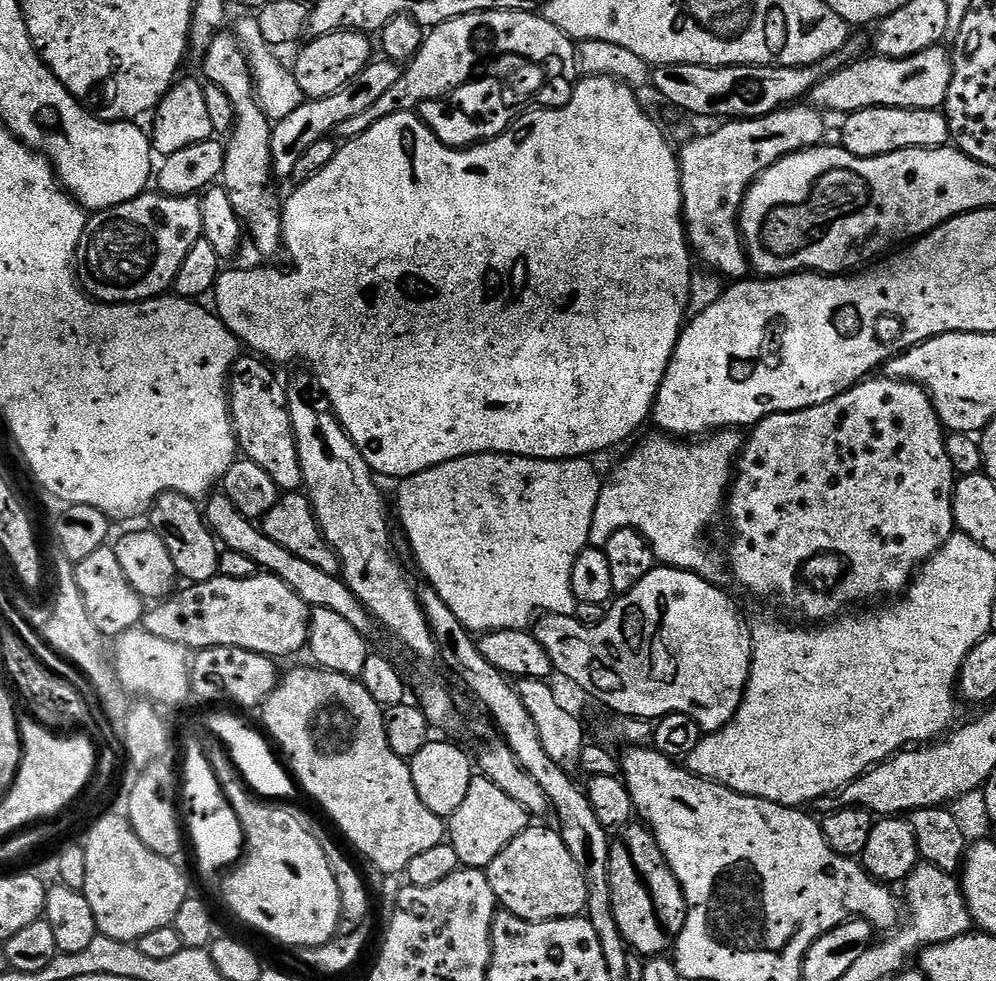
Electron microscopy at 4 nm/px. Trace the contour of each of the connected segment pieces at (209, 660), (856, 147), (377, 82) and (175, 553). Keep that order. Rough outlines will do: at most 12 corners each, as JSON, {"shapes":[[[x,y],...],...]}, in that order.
{"shapes":[[[199,649],[192,696],[259,709],[278,683],[273,657]],[[867,108],[843,117],[839,143],[858,158],[943,148],[935,108]],[[373,59],[342,90],[305,99],[272,130],[272,170],[290,178],[314,142],[370,110],[401,65]],[[167,492],[151,527],[177,577],[217,579],[222,548],[197,501]]]}

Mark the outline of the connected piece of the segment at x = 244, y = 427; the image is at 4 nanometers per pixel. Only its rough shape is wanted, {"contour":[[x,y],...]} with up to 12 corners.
{"contour":[[241,355],[228,405],[243,459],[303,489],[288,389]]}

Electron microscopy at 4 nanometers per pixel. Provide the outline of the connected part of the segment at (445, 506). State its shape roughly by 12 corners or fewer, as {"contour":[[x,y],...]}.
{"contour":[[479,452],[400,524],[473,634],[575,616],[593,461]]}

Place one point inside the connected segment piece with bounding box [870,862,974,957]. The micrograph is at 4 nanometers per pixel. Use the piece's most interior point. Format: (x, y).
(936, 913)

